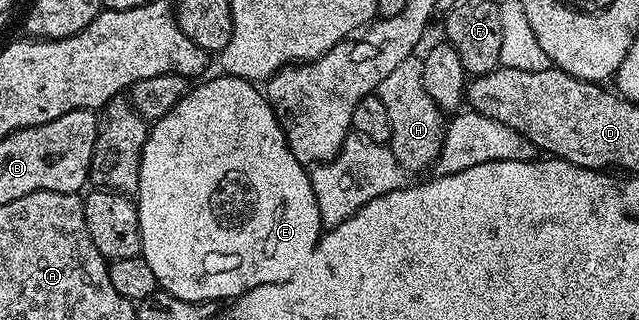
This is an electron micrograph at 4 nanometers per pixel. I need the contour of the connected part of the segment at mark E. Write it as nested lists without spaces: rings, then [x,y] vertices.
[[[219,74],[205,84],[189,87],[188,92],[162,119],[155,121],[148,129],[146,146],[142,150],[142,166],[140,181],[134,199],[140,233],[142,234],[141,253],[146,262],[150,262],[150,270],[154,270],[157,285],[163,291],[174,294],[174,298],[186,298],[186,302],[231,302],[244,292],[254,290],[254,286],[266,286],[274,282],[286,282],[300,269],[306,258],[314,250],[322,235],[322,225],[318,214],[318,198],[314,198],[314,186],[309,169],[294,158],[290,146],[284,137],[282,126],[270,106],[267,95],[260,92],[255,83],[237,76]]]

